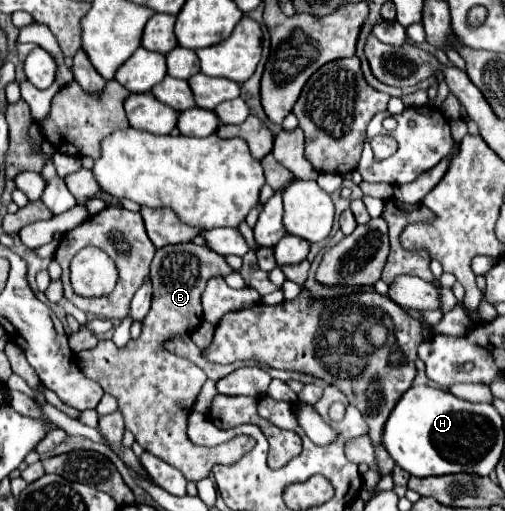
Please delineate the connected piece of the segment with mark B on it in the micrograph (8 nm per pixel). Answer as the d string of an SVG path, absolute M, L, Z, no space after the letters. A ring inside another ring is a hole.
M179 243L157 249L151 263L153 303L145 315L141 337L129 341L123 349L115 347L113 341L101 339L97 347L77 355L79 369L89 379L97 379L97 383L103 385L103 391L119 401L125 429L135 435L135 441L145 451L183 471L189 481L209 477L211 467L217 463L235 463L235 459L255 445L251 437L237 437L235 441L223 443L221 449L203 449L187 439L187 415L191 413L207 375L195 363L163 349L163 343L171 339L171 335L191 335L197 329L203 315L201 293L211 277L221 275L221 269L229 269L227 261L207 247Z

